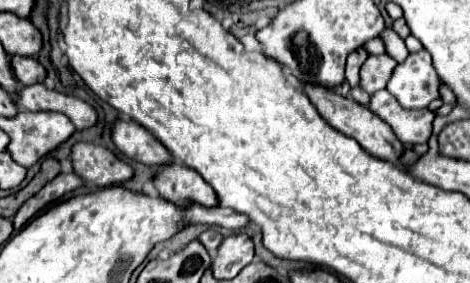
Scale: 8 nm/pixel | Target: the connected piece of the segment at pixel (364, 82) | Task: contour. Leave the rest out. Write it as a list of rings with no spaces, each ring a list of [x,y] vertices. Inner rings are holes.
[[[389,54],[381,56],[369,56],[361,68],[361,88],[367,94],[375,94],[377,90],[383,90],[387,86],[387,80],[391,78],[391,72],[395,70],[397,62]]]

